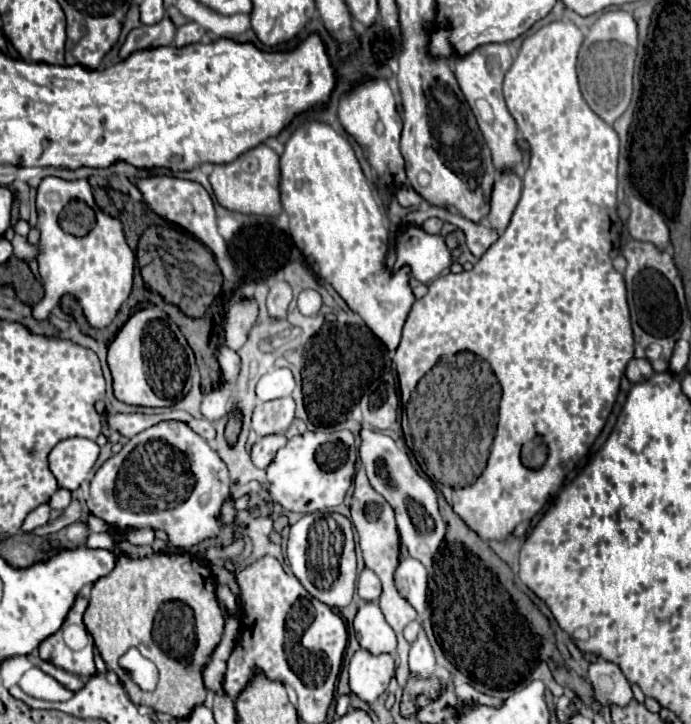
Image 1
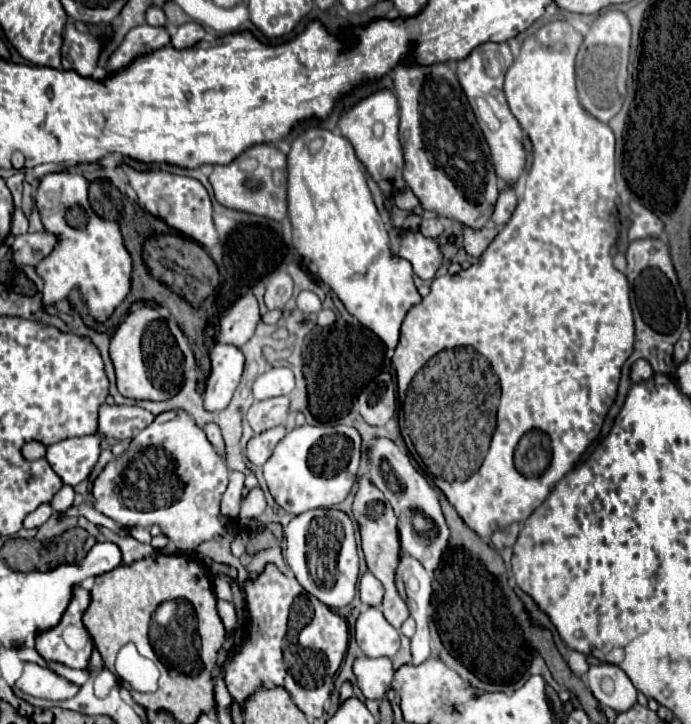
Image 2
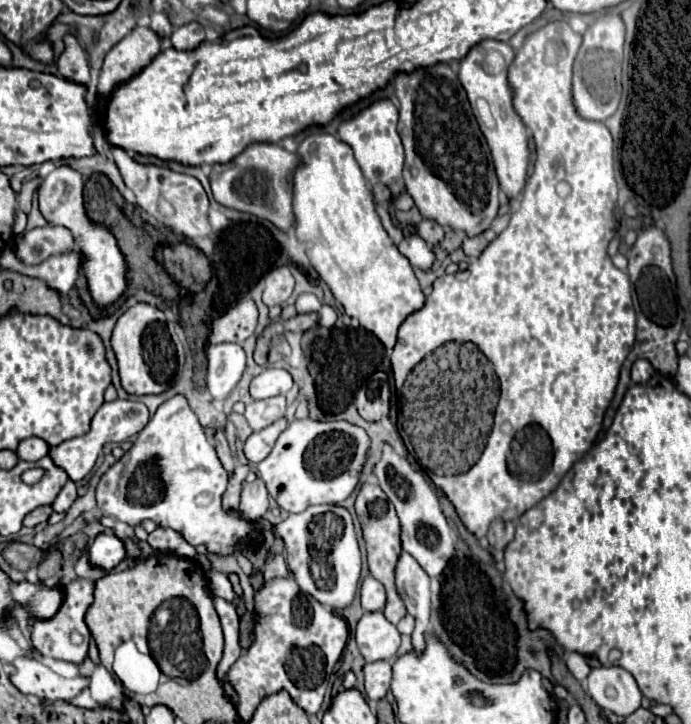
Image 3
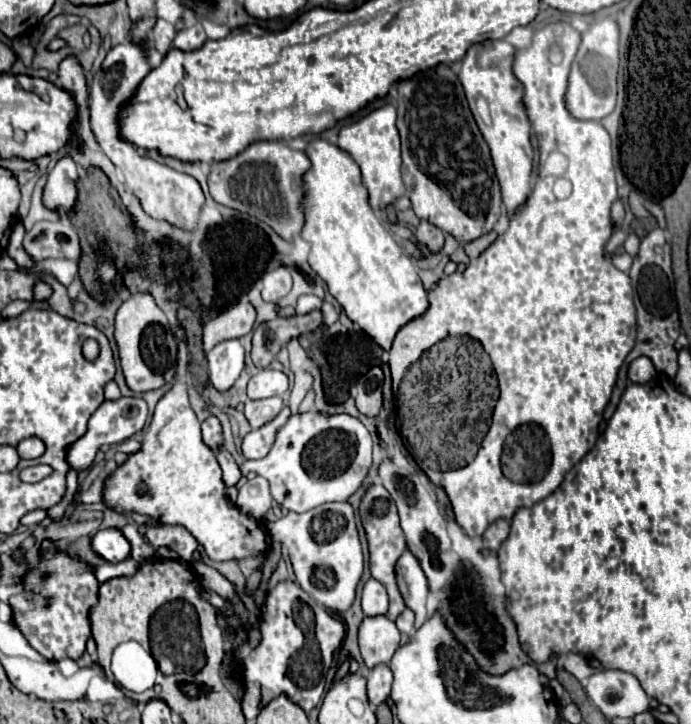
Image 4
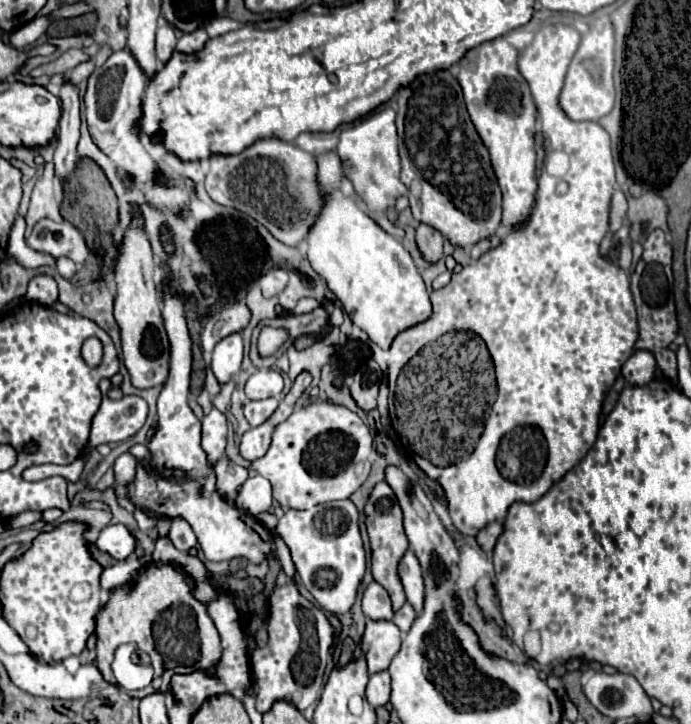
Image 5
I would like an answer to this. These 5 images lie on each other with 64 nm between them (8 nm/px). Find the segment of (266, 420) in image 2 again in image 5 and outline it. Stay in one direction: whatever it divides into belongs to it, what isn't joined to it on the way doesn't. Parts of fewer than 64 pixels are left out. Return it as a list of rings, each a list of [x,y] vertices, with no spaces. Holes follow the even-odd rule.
[[[268,398],[268,400],[246,400],[244,404],[244,416],[250,422],[250,426],[260,426],[266,422],[278,408],[280,400],[278,398]]]

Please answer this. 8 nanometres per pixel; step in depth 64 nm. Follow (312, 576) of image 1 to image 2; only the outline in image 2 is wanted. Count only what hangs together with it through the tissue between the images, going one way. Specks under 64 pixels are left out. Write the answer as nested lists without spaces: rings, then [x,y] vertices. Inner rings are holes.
[[[308,510],[290,520],[284,528],[284,536],[288,544],[286,562],[302,588],[332,610],[348,606],[356,594],[358,582],[358,550],[352,520],[340,510]]]

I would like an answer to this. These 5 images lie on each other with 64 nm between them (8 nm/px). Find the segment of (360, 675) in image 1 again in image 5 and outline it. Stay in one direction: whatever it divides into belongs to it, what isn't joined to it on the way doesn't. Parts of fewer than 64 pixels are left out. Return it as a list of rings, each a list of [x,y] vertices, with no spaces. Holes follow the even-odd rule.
[[[388,670],[376,672],[368,680],[366,698],[372,706],[384,706],[390,700],[390,674]]]

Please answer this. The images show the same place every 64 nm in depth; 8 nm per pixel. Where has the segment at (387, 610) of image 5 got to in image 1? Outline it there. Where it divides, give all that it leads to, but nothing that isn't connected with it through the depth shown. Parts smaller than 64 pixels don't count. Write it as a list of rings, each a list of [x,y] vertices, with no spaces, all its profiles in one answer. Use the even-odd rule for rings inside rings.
[[[364,568],[358,576],[358,594],[360,594],[360,598],[368,600],[368,602],[376,602],[380,592],[382,592],[380,578],[370,568]]]

